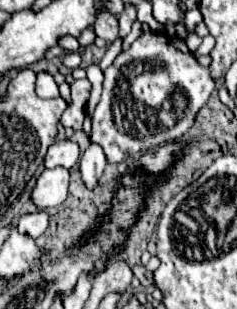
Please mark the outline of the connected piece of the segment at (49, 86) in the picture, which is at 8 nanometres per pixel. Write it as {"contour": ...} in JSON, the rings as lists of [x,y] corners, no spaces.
{"contour":[[[39,71],[37,73],[37,81],[35,81],[35,91],[39,97],[43,99],[53,99],[59,97],[59,87],[53,79],[53,75],[49,71]]]}

